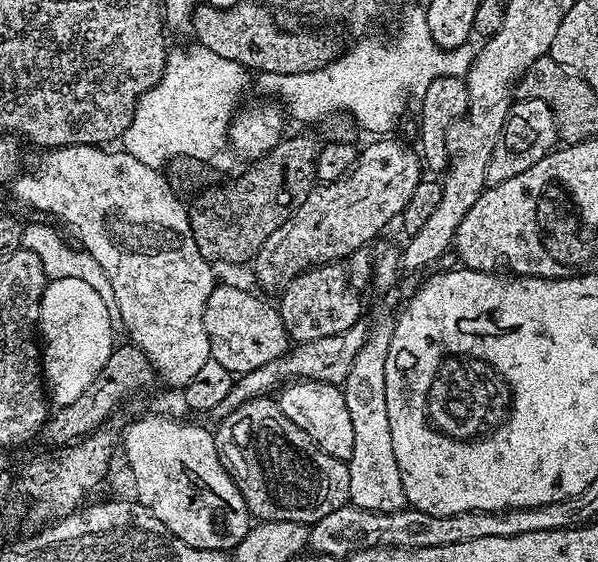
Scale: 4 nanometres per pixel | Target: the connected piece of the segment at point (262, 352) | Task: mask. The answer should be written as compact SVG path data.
M220 282L209 293L209 301L205 301L205 333L209 337L209 349L211 357L217 361L217 365L225 365L225 369L231 371L232 376L238 377L249 373L253 369L261 369L261 365L269 365L269 361L277 361L277 357L288 354L293 347L293 341L288 337L285 325L279 316L279 308L274 302L266 303L258 299L251 291L243 287L230 287L229 284Z

